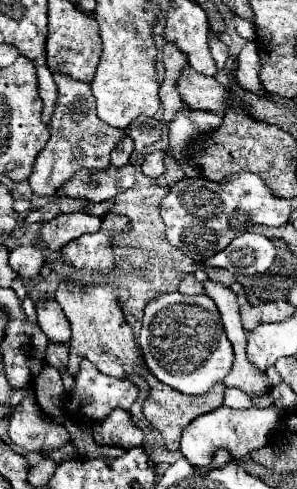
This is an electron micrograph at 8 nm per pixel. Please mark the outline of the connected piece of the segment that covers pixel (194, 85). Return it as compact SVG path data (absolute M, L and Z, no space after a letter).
M186 67L180 75L178 91L190 109L204 109L212 113L236 109L240 113L250 113L250 107L234 97L234 93L224 87L216 77L204 77L192 67Z

